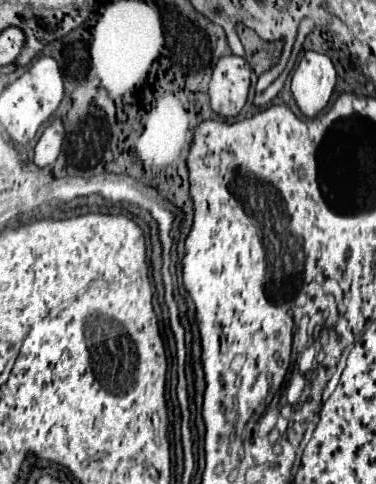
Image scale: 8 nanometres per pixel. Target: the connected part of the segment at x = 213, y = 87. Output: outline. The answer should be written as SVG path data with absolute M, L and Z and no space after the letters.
M224 56L218 60L210 80L210 104L220 116L236 116L248 100L252 70L240 56Z

